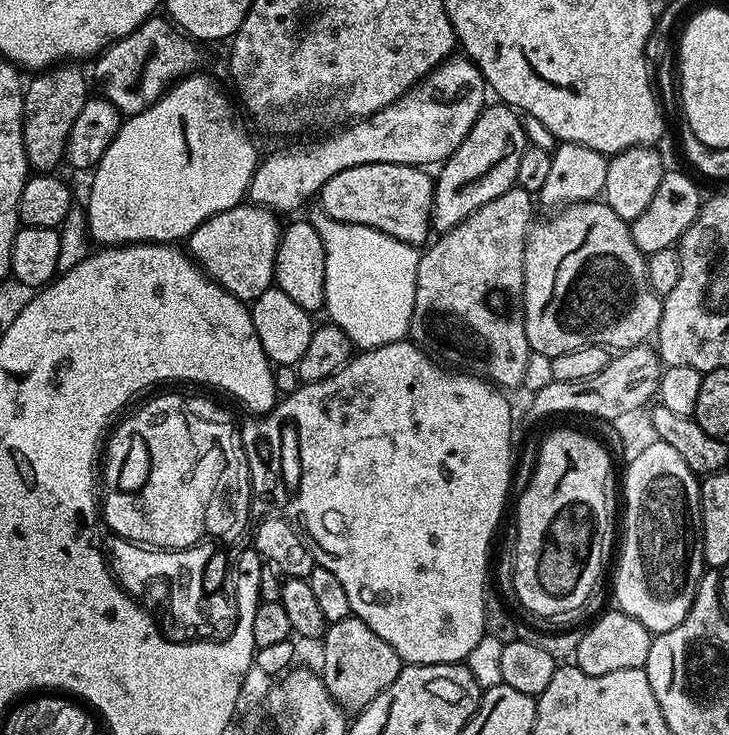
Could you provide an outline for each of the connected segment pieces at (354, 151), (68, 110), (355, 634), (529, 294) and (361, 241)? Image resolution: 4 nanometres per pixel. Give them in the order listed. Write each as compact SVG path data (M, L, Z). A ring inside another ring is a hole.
M456 54L439 64L425 80L421 80L412 91L395 100L389 107L375 112L373 116L357 119L349 128L341 130L337 136L328 136L309 148L292 148L289 152L278 152L274 156L268 156L256 165L256 173L252 175L252 181L248 187L247 199L251 203L258 204L262 208L269 208L277 214L292 212L300 208L308 199L315 197L320 188L334 174L342 174L342 170L350 170L354 166L366 166L367 164L410 164L413 166L439 166L454 154L454 150L460 148L460 144L470 134L474 122L486 107L486 85L484 75L471 60L463 55Z
M65 62L43 69L31 81L27 81L24 90L24 145L29 169L40 174L48 174L64 160L66 142L70 138L70 126L74 118L82 114L82 106L90 98L88 80L84 77L83 67Z
M349 615L338 622L328 624L322 636L324 642L324 668L322 675L326 690L335 700L339 700L345 709L359 710L364 708L394 678L398 678L402 661L400 655L390 646L390 642L382 642L366 622L362 622L357 616Z
M589 202L587 204L569 204L559 214L552 214L549 220L533 223L532 230L528 234L526 242L526 258L524 259L524 295L522 307L524 309L524 325L526 326L526 338L528 347L545 358L551 358L558 354L566 354L570 350L578 350L578 346L602 346L609 350L623 350L625 348L637 348L639 344L651 341L656 335L656 327L660 324L664 302L656 295L656 291L650 286L648 277L648 256L638 246L632 237L632 229L629 221L618 218L614 210L603 202Z
M322 210L310 216L314 230L322 238L326 250L326 298L324 308L327 319L350 338L352 344L360 350L377 348L393 344L408 336L410 318L414 310L414 290L420 252L413 245L402 242L390 234L365 224L347 224L330 218Z

